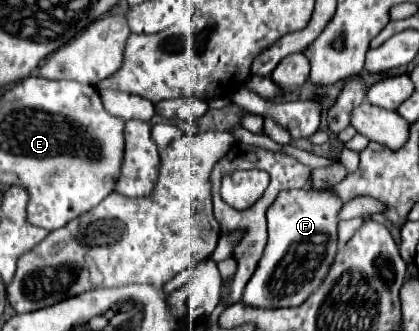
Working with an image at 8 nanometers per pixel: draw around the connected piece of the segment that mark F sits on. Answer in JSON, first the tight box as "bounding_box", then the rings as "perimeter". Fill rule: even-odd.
{"bounding_box":[242,189,344,309],"perimeter":[[[332,189],[280,191],[266,211],[270,239],[252,279],[248,281],[242,303],[246,307],[280,309],[302,305],[328,273],[338,245],[338,213],[344,201]]]}

